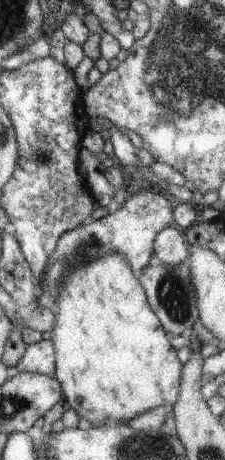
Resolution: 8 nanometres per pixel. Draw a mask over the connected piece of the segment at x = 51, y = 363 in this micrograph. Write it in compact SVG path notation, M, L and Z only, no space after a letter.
M41 339L36 343L26 345L16 369L22 372L42 373L54 376L56 370L56 350L51 340Z

